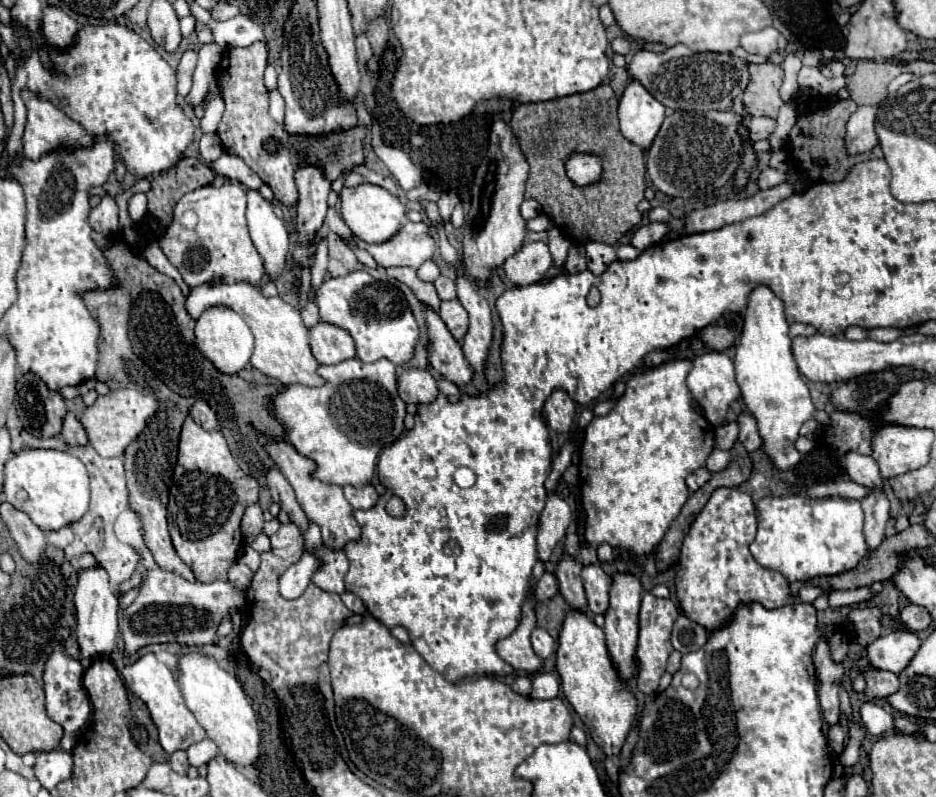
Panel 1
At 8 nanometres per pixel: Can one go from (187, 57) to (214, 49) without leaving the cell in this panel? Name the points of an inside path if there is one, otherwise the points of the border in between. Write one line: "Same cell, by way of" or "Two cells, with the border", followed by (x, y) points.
Two cells, with the border (183, 97), (187, 96), (190, 93), (193, 84), (193, 75), (194, 70), (197, 66), (198, 59), (197, 53)

